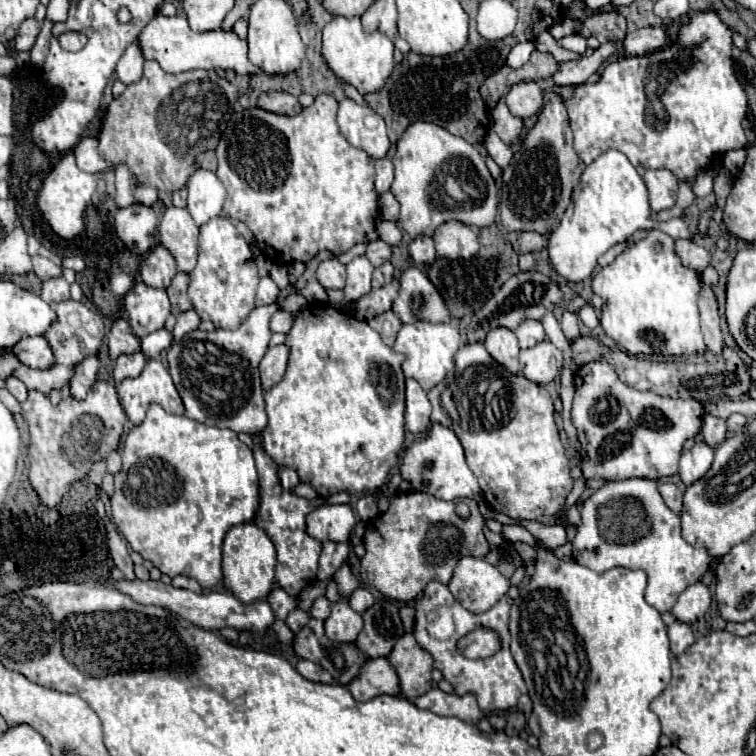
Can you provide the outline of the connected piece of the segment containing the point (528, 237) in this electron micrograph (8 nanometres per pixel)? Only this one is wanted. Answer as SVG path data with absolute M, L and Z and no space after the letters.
M522 232L514 240L514 252L518 256L526 254L526 252L540 252L546 246L548 246L548 240L540 234L534 234L534 232Z

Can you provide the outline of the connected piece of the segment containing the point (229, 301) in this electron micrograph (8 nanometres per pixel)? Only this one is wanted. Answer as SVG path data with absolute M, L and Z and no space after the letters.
M226 216L212 218L208 224L200 226L198 234L198 264L188 274L188 298L192 308L202 320L212 322L216 328L236 330L254 308L258 272L252 258L248 242L240 236L236 226Z

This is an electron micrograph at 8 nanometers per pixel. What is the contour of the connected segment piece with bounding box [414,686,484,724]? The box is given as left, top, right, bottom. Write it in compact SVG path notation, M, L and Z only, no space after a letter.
M434 686L426 694L418 696L414 700L414 704L418 708L430 710L438 716L456 716L456 718L460 718L464 722L470 722L470 724L476 724L484 716L484 712L478 708L476 698L472 694L466 694L466 696L446 694L438 686Z

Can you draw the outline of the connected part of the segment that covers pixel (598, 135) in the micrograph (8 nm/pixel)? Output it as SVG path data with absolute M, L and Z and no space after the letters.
M708 8L692 14L690 22L680 26L676 38L666 48L608 64L596 84L580 84L566 102L576 154L590 164L602 152L614 148L626 154L634 166L666 168L678 182L694 182L714 158L746 146L742 130L746 94L734 74L732 46L732 28L722 22L716 10Z

